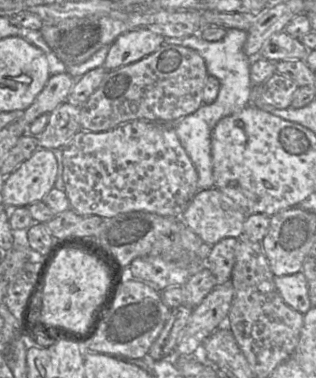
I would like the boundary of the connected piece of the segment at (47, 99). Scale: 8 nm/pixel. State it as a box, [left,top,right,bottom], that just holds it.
[21,73,76,131]

